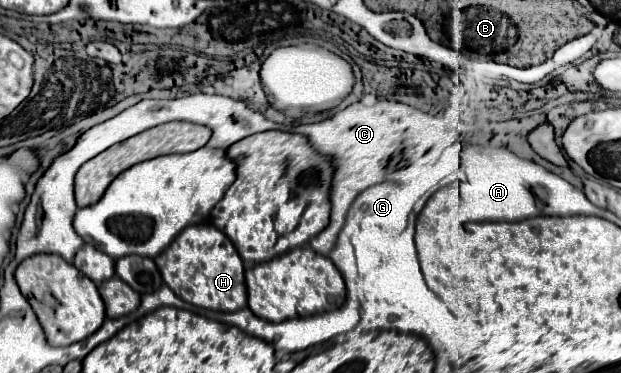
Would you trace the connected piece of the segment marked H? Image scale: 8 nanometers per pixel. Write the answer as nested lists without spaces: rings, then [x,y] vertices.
[[[194,224],[184,228],[174,242],[154,258],[154,262],[158,264],[162,278],[172,292],[188,304],[218,312],[236,312],[248,304],[244,262],[238,256],[232,240],[212,224]]]

